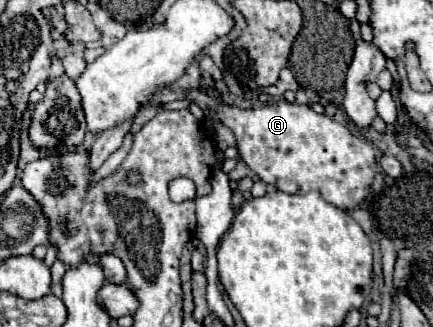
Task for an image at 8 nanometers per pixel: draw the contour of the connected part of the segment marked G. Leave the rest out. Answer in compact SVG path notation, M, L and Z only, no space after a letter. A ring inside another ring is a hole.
M187 91L187 101L211 111L213 117L235 133L239 157L263 183L271 183L283 193L299 195L315 189L327 203L347 211L367 201L377 171L375 149L345 123L339 123L325 113L315 113L309 105L287 103L283 99L255 109L239 109L221 103L203 91Z

